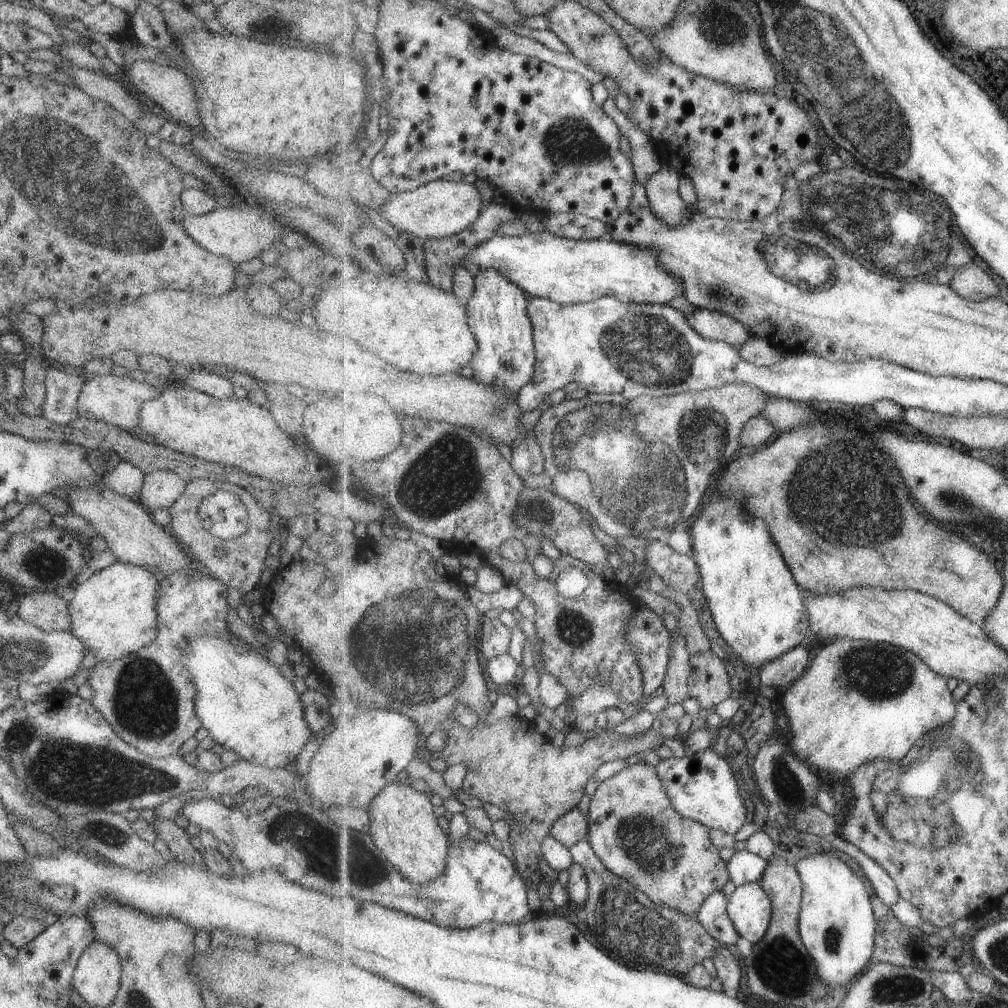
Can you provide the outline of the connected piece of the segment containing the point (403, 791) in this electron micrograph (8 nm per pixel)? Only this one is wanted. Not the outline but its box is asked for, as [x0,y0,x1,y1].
[367,780,450,884]

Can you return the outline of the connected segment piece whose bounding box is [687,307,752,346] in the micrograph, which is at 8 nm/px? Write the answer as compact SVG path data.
M696 307L693 314L687 316L687 320L703 338L723 341L733 346L745 344L752 336L750 328L745 324L717 310Z

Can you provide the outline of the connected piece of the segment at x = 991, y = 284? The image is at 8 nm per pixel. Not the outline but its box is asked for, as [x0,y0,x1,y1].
[950,263,999,302]

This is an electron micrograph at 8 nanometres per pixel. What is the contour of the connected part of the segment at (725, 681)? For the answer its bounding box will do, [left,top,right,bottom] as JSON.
[689,650,731,708]

